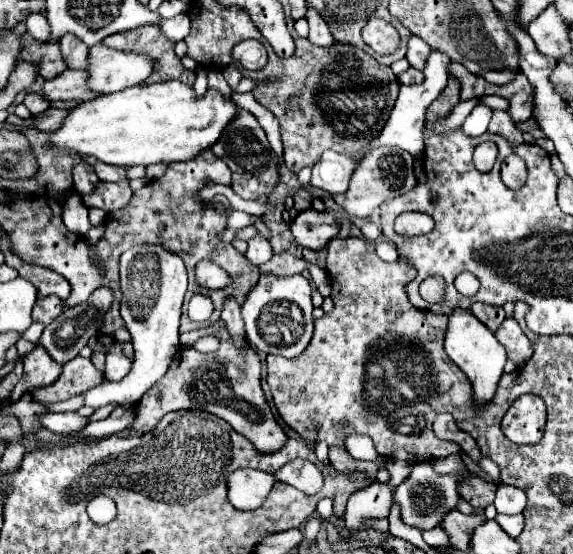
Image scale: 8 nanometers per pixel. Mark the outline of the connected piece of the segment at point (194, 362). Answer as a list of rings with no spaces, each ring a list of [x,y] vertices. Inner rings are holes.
[[[226,327],[218,331],[218,339],[218,353],[198,353],[194,347],[182,349],[182,361],[174,359],[168,373],[138,403],[138,417],[130,431],[136,435],[148,433],[170,411],[206,409],[226,419],[236,431],[240,431],[240,435],[252,441],[258,453],[272,453],[274,449],[282,449],[286,445],[288,437],[282,425],[274,419],[260,387],[260,359],[256,351],[252,347],[246,349],[246,353],[238,351],[234,343],[228,341],[230,337]]]

